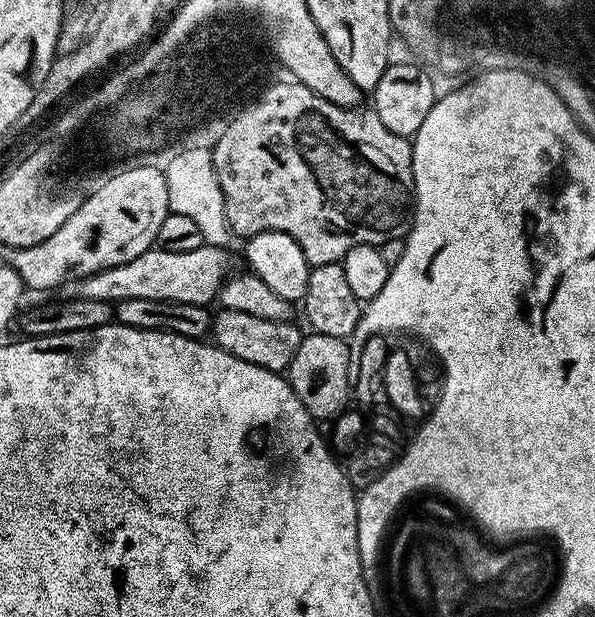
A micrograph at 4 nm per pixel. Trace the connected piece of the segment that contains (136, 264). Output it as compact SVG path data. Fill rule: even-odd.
M206 244L200 245L195 251L167 251L154 247L131 259L131 263L80 278L68 286L68 296L103 299L114 303L127 299L159 299L208 306L209 301L218 300L221 287L230 272L229 257L225 252L224 248Z

